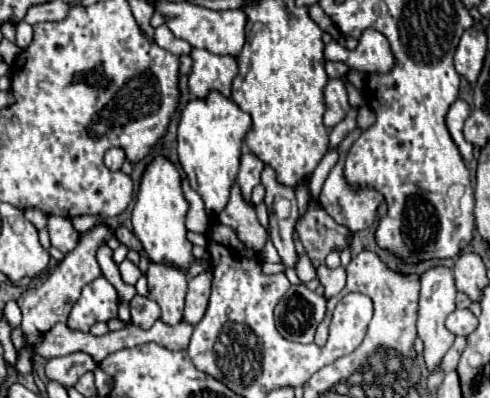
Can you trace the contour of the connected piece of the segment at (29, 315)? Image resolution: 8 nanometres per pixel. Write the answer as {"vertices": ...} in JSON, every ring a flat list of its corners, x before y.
{"vertices":[[99,223,97,227,93,227,91,231,87,231,79,245,65,255,65,259,53,269,53,273,49,275,49,279,39,287,39,289,27,289,25,293,21,293,21,297,17,299,19,309,23,311,23,323,21,323,21,331,23,331,23,341,25,347,33,347,39,345,45,337,45,333,59,321,67,321,71,307,75,305,75,301,79,299,83,287,87,283,91,283,93,279,97,279,101,275,101,269,97,265,95,259,95,251,101,243,105,243,109,237,113,235,113,231,109,231,103,223]]}

